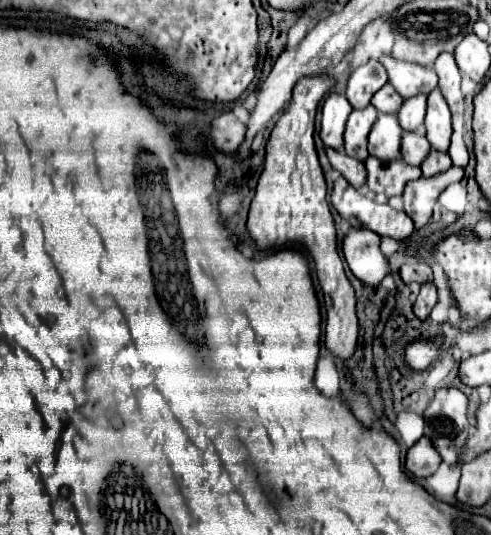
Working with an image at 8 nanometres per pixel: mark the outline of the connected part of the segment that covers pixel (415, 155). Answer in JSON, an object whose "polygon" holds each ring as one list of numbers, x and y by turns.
{"polygon":[[403,132,401,158,407,164,419,166,425,160,429,148,431,148,431,144,429,144,429,140,427,140,425,134,419,134,419,132]]}

